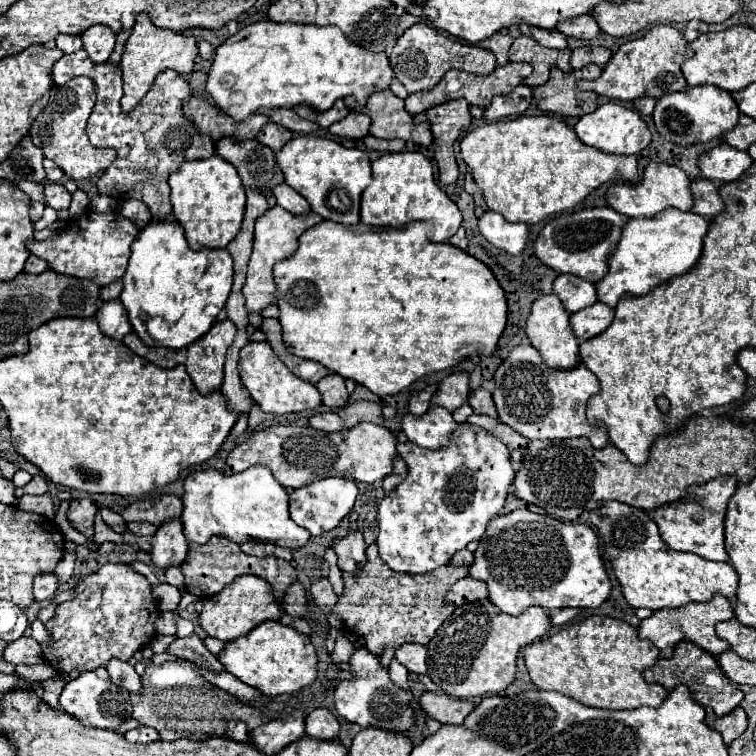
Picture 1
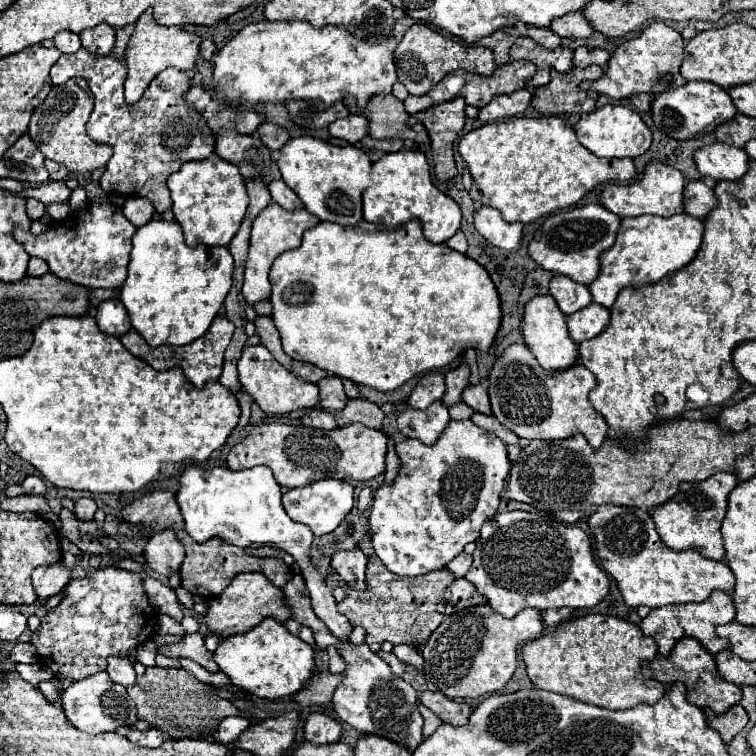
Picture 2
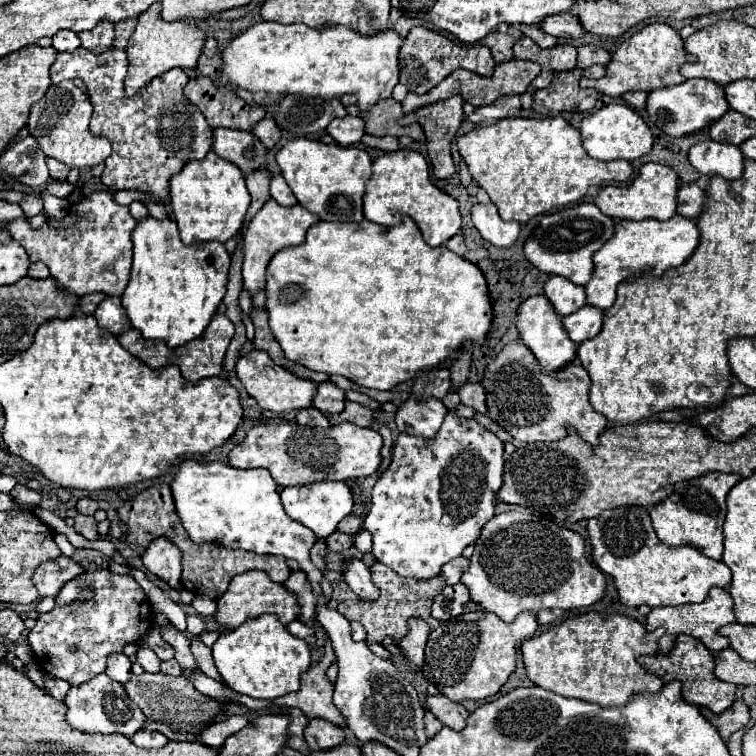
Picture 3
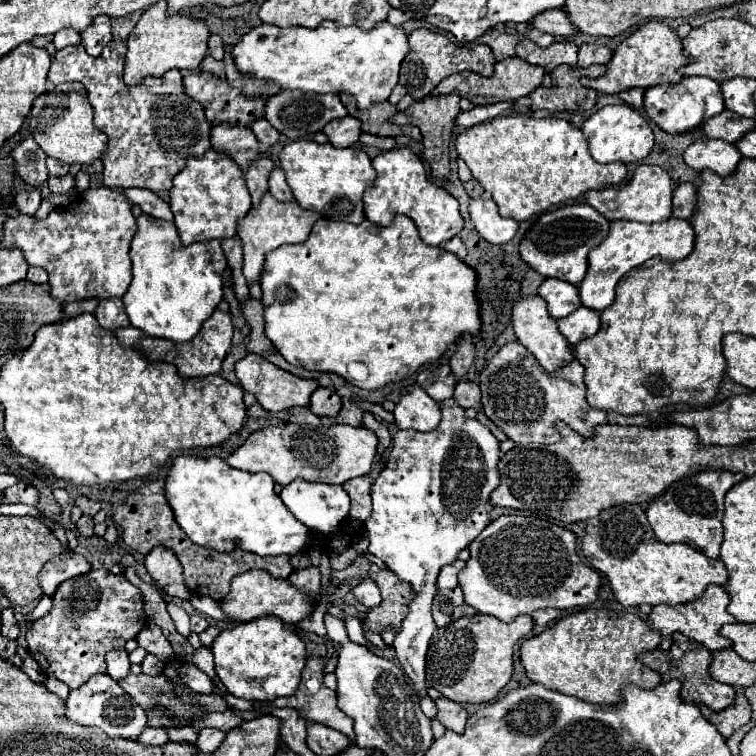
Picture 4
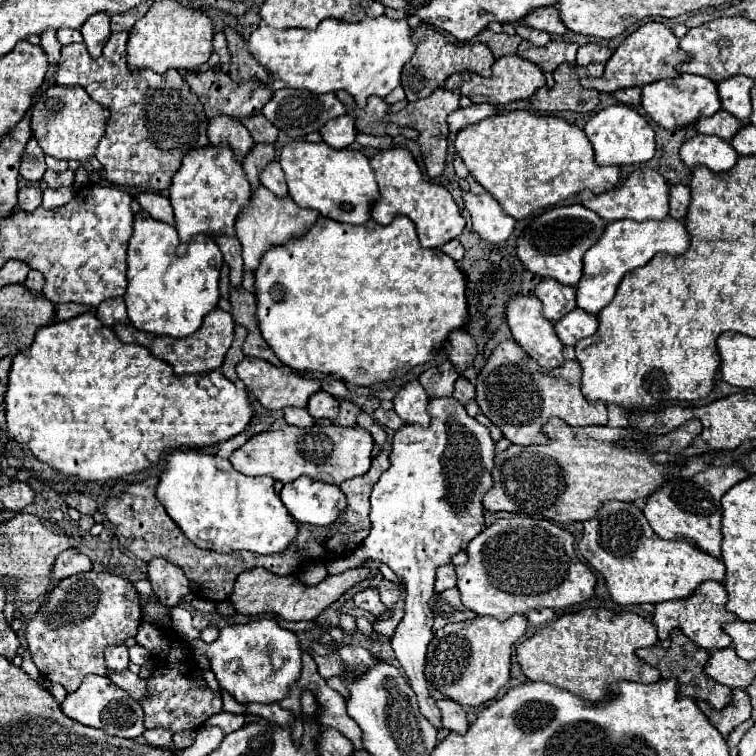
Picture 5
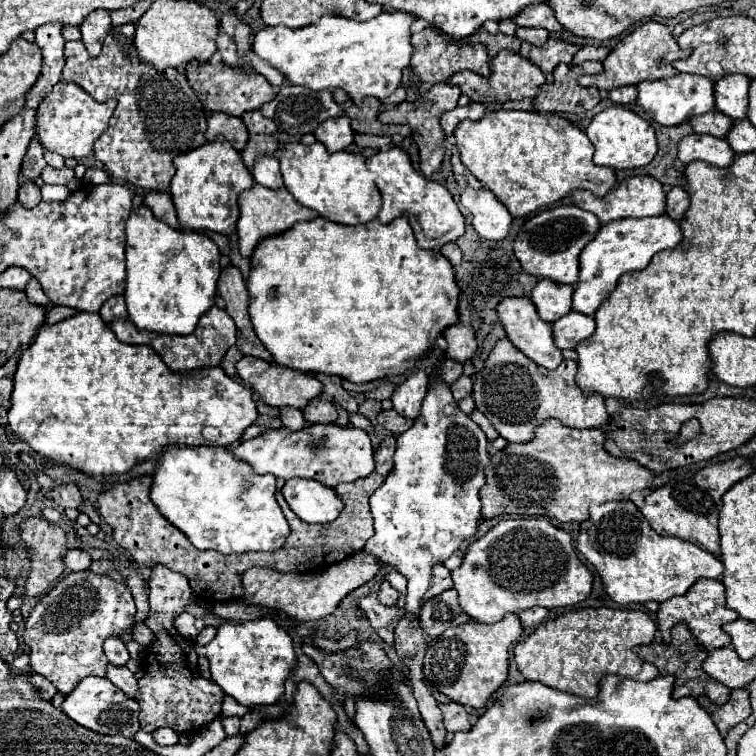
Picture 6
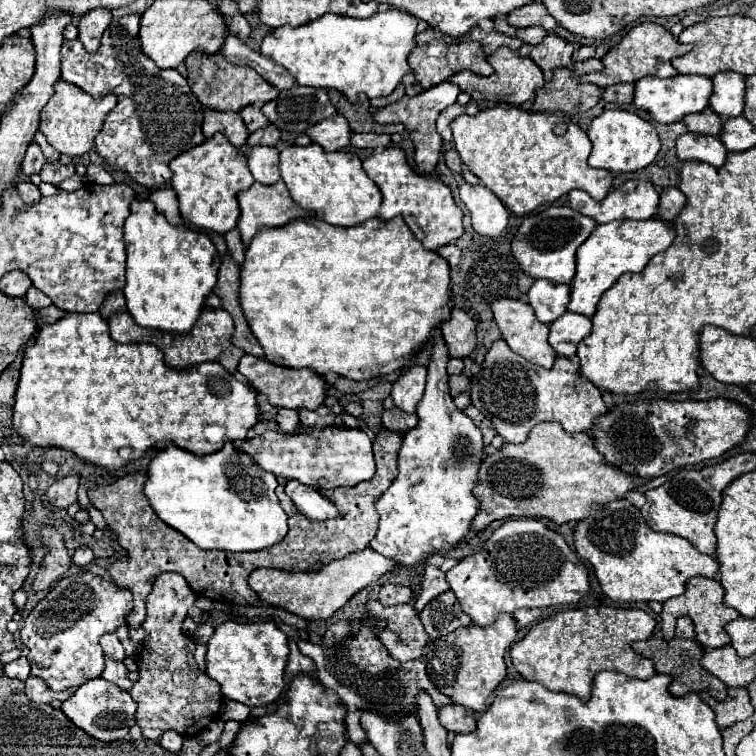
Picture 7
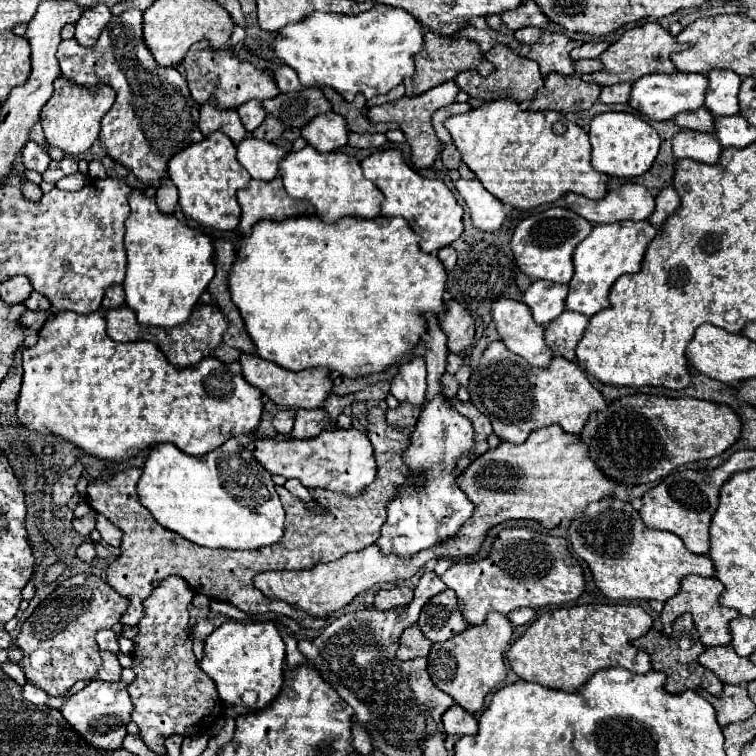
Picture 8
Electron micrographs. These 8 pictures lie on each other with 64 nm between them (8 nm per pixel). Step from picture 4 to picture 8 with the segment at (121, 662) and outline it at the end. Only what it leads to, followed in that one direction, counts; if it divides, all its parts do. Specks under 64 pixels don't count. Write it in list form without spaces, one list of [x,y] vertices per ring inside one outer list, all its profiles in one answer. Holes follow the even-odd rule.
[[[110,628],[98,630],[98,632],[96,632],[96,642],[98,642],[100,650],[110,650],[110,652],[114,652],[114,654],[120,652],[120,648],[118,648],[118,636],[116,636]]]

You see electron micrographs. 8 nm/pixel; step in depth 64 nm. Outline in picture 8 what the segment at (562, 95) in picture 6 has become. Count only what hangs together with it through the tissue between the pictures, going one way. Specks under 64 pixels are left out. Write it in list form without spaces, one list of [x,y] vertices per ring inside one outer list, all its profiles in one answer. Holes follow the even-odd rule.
[[[558,72],[548,74],[544,86],[538,90],[530,104],[530,110],[558,110],[562,114],[588,110],[600,94],[598,84],[588,84],[580,80],[580,74],[560,76]]]

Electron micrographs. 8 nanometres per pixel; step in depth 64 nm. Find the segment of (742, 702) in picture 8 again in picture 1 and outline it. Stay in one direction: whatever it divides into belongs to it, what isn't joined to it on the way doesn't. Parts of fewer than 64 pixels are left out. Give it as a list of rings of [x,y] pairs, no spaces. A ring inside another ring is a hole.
[[[740,706],[734,708],[730,714],[720,716],[716,720],[714,720],[714,712],[710,708],[706,708],[706,724],[722,734],[724,744],[730,744],[736,736],[740,736],[746,730],[748,718],[746,718],[746,712]]]

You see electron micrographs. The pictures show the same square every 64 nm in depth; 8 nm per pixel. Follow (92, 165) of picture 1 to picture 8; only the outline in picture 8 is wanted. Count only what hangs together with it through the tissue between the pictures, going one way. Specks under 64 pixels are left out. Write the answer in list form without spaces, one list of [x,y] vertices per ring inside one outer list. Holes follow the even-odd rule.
[[[60,76],[54,82],[52,98],[42,108],[42,126],[44,126],[46,140],[52,146],[58,146],[60,150],[64,150],[68,156],[78,156],[86,152],[98,138],[102,116],[108,112],[114,98],[116,98],[116,92],[108,84],[100,84],[96,90],[90,90],[86,86],[74,84],[74,80]]]

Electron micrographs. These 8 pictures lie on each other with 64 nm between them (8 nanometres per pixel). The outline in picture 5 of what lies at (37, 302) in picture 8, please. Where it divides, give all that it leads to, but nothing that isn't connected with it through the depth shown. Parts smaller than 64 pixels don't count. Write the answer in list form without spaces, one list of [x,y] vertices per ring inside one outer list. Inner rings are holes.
[[[30,270],[30,274],[28,274],[28,278],[26,278],[26,282],[24,282],[24,286],[28,286],[28,290],[32,292],[32,294],[36,294],[36,296],[40,296],[42,294],[42,284],[44,282],[44,278],[38,274],[38,272],[34,272],[34,270]]]

